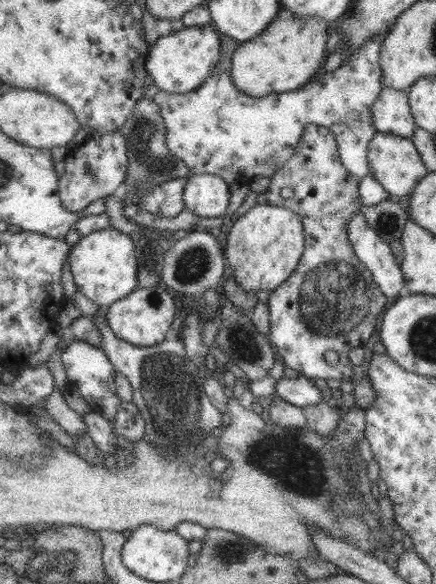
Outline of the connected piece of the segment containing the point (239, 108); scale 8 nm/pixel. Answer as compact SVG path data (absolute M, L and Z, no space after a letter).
M387 33L371 37L356 52L351 52L338 69L329 73L323 70L313 80L290 92L272 93L260 98L247 96L234 85L230 70L209 75L209 78L192 92L178 94L160 91L153 101L159 107L164 120L169 150L195 175L207 173L220 176L228 184L251 183L258 176L271 178L293 156L295 147L303 136L305 125L317 124L336 133L341 164L353 176L360 179L369 175L367 149L377 131L373 124L371 108L384 87L379 55L385 36Z

